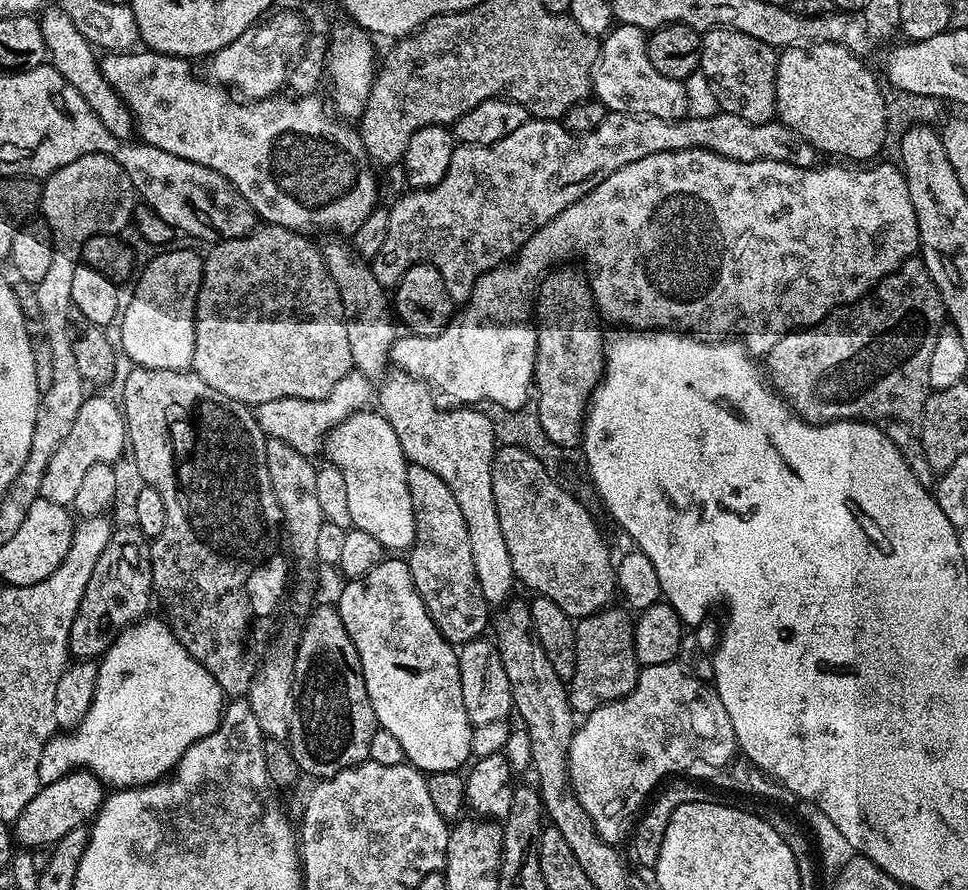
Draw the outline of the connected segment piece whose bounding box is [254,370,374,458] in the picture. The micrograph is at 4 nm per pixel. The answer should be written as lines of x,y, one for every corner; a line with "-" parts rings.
358,371
347,372
342,378
342,382
334,385
334,390
330,390
330,394
326,398
318,398
317,400
303,400
302,398
274,398
274,402
262,402
255,405
254,411
258,426
263,430
268,440
281,440
290,446
294,446
294,450
298,450
298,454
309,458
316,458
321,455
325,440
328,439
328,433
332,429
337,428
347,416
352,412
363,412
369,407
368,404
374,400
374,384
369,377

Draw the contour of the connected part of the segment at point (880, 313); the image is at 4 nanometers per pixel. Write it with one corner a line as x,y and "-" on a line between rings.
905,260
897,271
881,278
867,296
834,309
811,328
778,338
766,357
766,376
793,412
810,424
829,424
835,420
900,420
912,426
924,415
930,391
930,357
934,354
934,342
938,342
938,334
945,326
944,303
924,261

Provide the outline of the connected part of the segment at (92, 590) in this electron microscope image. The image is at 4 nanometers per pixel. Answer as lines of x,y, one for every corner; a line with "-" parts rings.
135,526
117,527
113,531
110,542
106,542
106,550
102,550
94,566
94,574
90,574
90,583
86,586
86,594
82,594
82,602
78,602
78,614
74,614
74,622
70,626
69,653
76,660
96,660
103,657
120,633
149,615
148,603
153,603
153,600
152,550
149,537
140,533
139,528

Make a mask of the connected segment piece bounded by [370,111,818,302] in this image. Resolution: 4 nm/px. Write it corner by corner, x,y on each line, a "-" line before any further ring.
717,111
715,115
663,120
653,116
633,116
630,112
609,112
606,118
602,118
602,126
581,136
565,130
560,120
529,118
514,134
502,138
497,144
457,146
452,151
446,178
438,186
405,191
405,196
396,205
391,205
386,242
382,242
382,250
378,250
370,262
374,278
378,278
385,290
392,290
410,266
430,262
442,274
452,301
467,301
483,272
511,261
539,228
550,223
562,210
577,204
591,188
598,187
607,176
614,174
614,170
650,154
705,148
707,152
717,152
719,156
738,162
773,160
792,164
795,168
817,167
816,147
785,124
751,124
722,111

